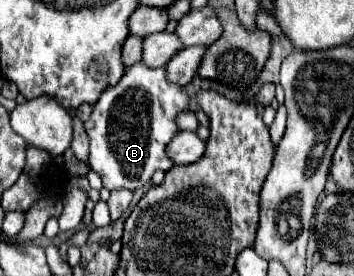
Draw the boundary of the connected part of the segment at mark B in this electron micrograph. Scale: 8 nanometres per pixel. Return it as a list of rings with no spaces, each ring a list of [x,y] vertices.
[[[134,63],[126,69],[118,85],[108,87],[84,129],[90,137],[90,169],[94,169],[106,189],[130,189],[146,185],[154,171],[168,171],[174,161],[168,157],[166,147],[180,131],[176,117],[188,111],[190,95],[184,87],[166,79],[166,67],[148,67],[146,63]]]

